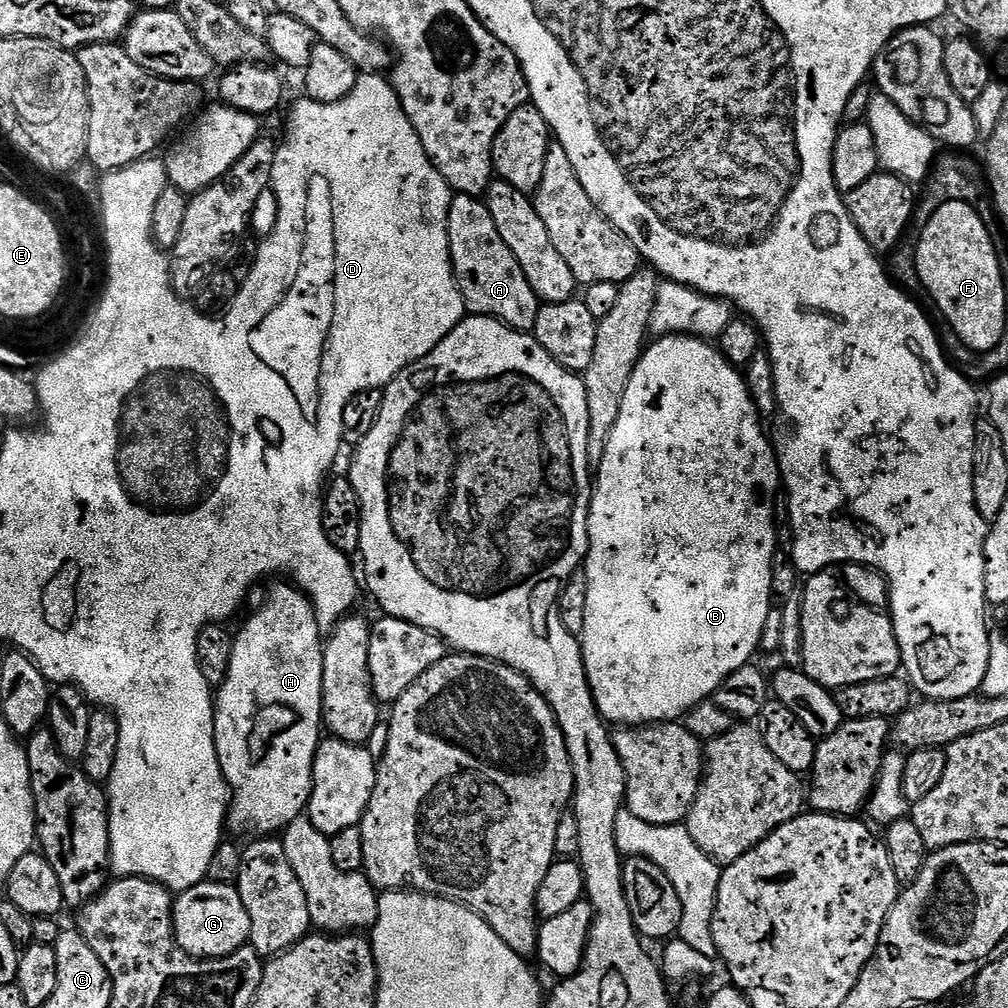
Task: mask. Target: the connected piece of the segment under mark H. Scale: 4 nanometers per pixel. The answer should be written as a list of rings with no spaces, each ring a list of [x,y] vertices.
[[[295,583],[276,584],[268,592],[268,597],[260,604],[260,609],[235,633],[230,654],[230,670],[223,684],[219,685],[214,696],[216,717],[214,718],[214,734],[216,735],[216,753],[222,766],[224,781],[228,784],[230,807],[226,817],[229,829],[241,832],[247,838],[268,838],[273,834],[283,833],[294,818],[305,815],[308,800],[312,797],[312,771],[314,758],[322,739],[322,658],[324,657],[324,640],[322,629],[311,600],[305,592],[300,591]]]

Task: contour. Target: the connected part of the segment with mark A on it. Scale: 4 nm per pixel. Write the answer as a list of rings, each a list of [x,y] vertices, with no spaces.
[[[453,195],[448,215],[448,237],[452,269],[456,275],[456,285],[460,287],[464,299],[465,309],[474,316],[491,316],[493,320],[501,320],[509,328],[515,328],[517,332],[531,333],[536,327],[542,301],[534,294],[534,290],[530,290],[530,282],[526,282],[526,274],[522,274],[518,258],[514,258],[510,246],[502,242],[502,234],[498,234],[498,226],[494,226],[494,218],[481,197]]]

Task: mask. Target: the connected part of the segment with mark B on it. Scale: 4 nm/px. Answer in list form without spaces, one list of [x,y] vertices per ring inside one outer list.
[[[677,334],[675,336],[661,336],[653,339],[645,347],[640,361],[636,364],[634,374],[630,378],[630,386],[626,386],[626,394],[622,398],[622,410],[618,410],[618,422],[614,422],[614,430],[610,430],[610,442],[606,442],[606,454],[602,454],[602,466],[595,469],[594,487],[592,490],[592,502],[588,506],[588,554],[582,571],[588,575],[588,589],[586,590],[586,626],[582,637],[582,651],[584,653],[584,669],[588,675],[588,685],[592,691],[594,702],[598,706],[601,716],[605,721],[616,726],[647,726],[649,724],[662,724],[665,722],[679,721],[698,702],[715,697],[718,686],[734,674],[734,670],[741,664],[749,663],[752,658],[752,648],[760,648],[762,630],[766,626],[766,614],[774,607],[772,594],[772,560],[777,554],[776,545],[776,491],[782,488],[780,464],[776,461],[776,450],[773,441],[768,440],[764,428],[760,425],[761,413],[752,400],[748,389],[748,382],[744,379],[743,371],[737,365],[724,357],[715,343],[691,334]]]

